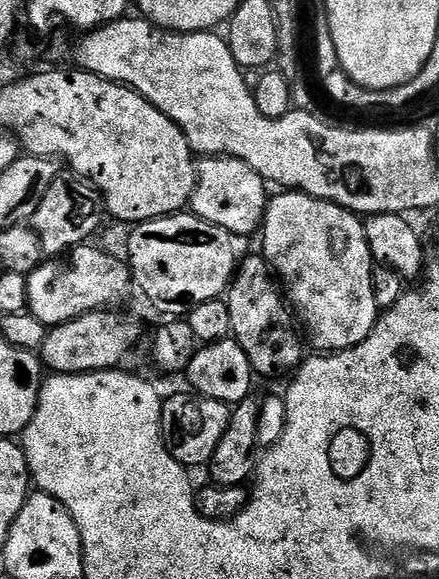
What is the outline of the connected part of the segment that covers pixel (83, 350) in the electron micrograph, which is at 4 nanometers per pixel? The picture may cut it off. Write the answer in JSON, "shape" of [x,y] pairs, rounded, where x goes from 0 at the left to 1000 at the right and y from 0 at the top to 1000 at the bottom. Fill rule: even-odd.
{"shape":[[[255,534],[191,541],[146,561],[128,561],[105,573],[91,601],[91,620],[107,642],[128,648],[198,648],[212,641],[257,641],[276,636],[287,611],[323,585],[323,558],[305,544],[264,544]]]}

